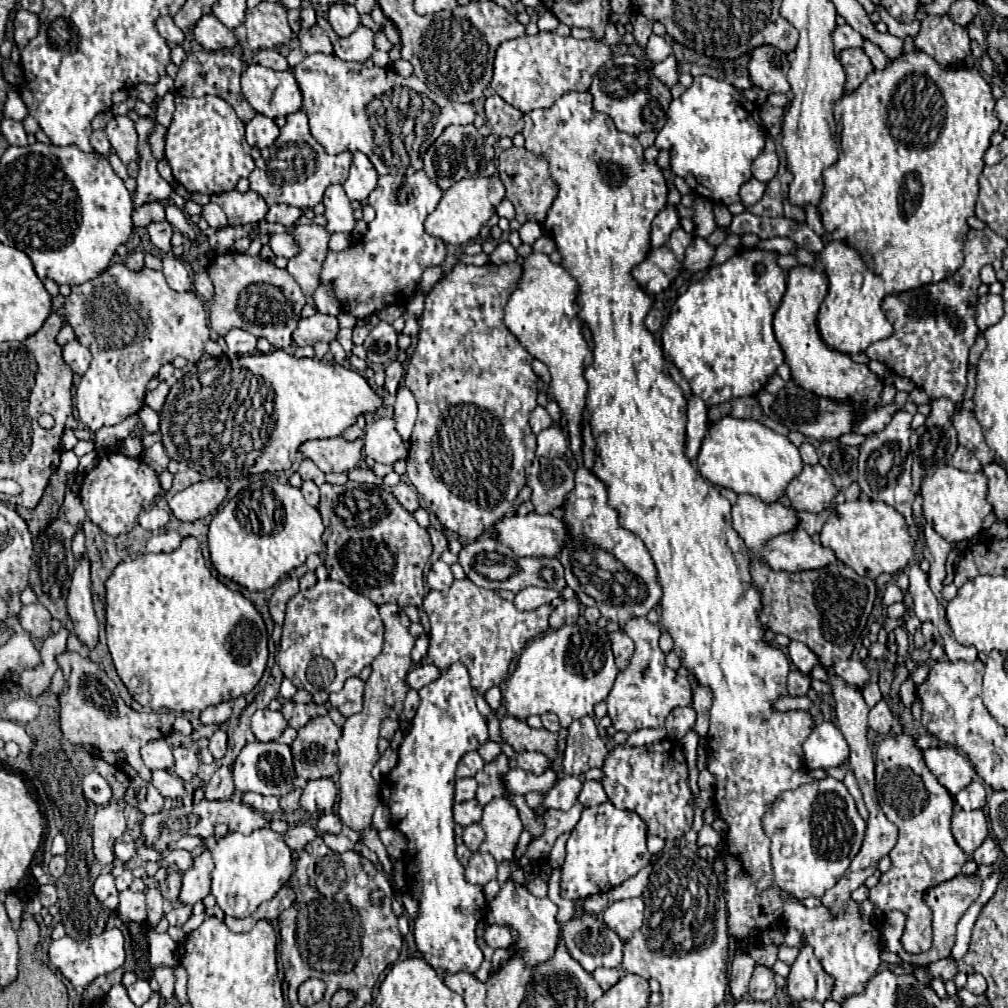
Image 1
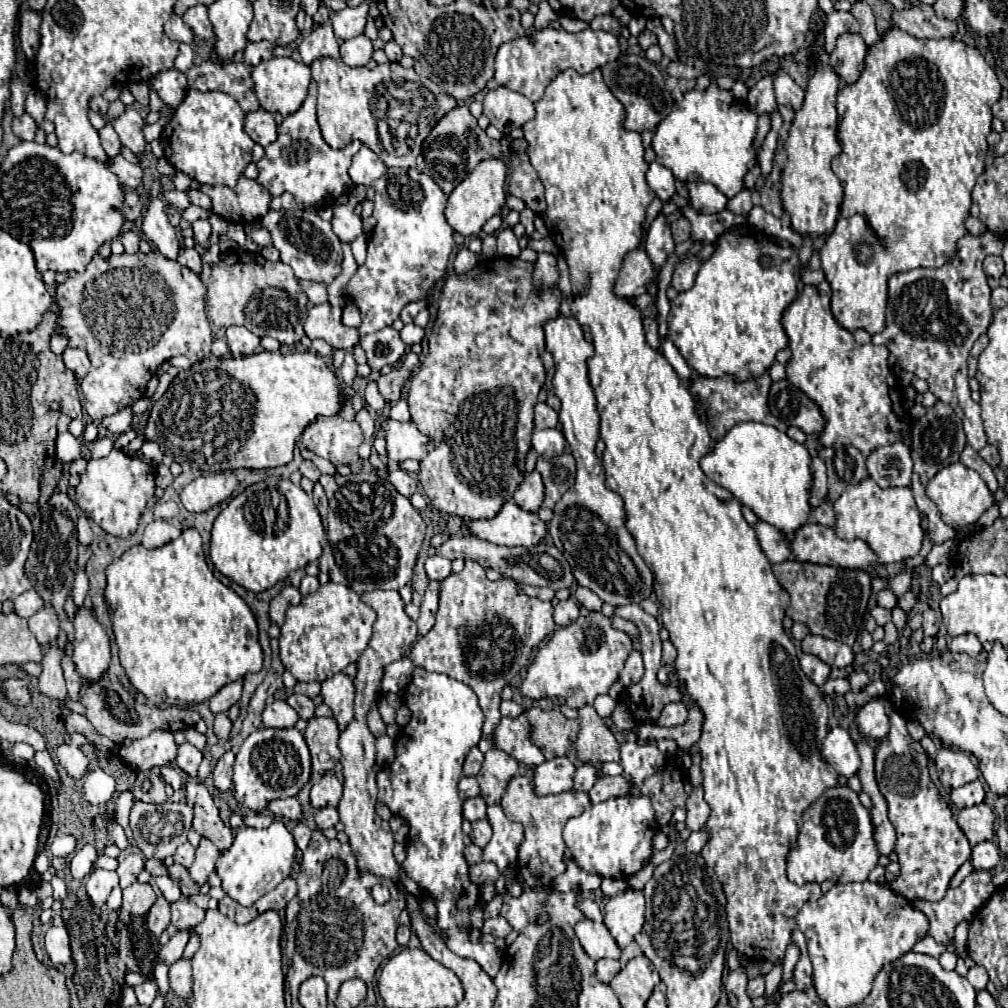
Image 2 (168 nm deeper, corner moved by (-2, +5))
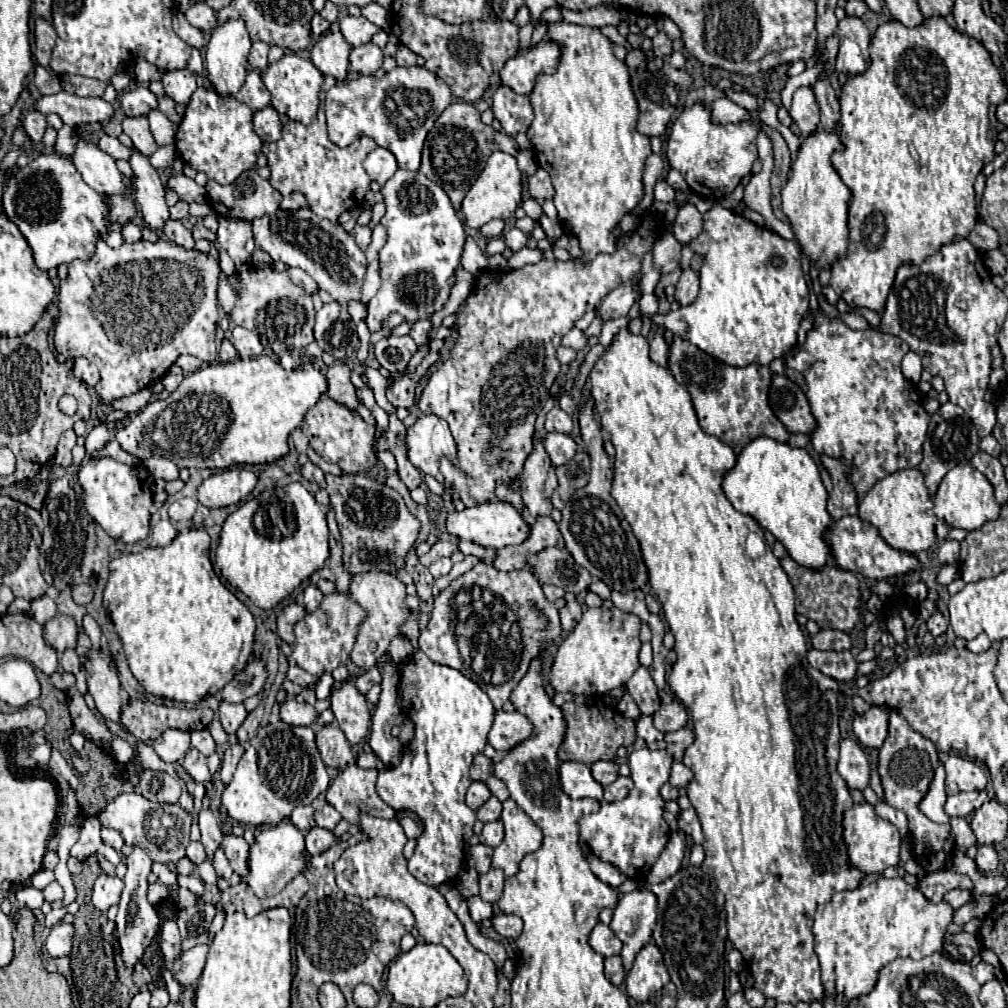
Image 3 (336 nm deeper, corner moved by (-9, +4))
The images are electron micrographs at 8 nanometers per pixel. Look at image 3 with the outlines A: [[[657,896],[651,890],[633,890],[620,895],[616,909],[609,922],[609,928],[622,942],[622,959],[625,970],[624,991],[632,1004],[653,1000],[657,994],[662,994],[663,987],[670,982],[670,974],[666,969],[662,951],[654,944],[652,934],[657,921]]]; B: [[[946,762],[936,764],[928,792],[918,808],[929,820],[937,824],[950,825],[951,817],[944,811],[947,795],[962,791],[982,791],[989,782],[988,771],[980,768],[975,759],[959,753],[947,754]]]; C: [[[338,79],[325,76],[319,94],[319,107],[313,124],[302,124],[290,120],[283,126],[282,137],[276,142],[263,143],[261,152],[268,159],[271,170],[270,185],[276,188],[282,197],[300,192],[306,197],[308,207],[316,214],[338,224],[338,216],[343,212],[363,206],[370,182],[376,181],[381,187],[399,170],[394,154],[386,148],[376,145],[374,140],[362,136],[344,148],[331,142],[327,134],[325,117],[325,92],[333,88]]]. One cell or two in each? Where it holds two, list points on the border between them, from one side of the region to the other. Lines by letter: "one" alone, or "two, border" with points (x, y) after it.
A: two, border (652, 941), (646, 943), (637, 952), (631, 968), (625, 973)
B: two, border (941, 762), (944, 770), (944, 788), (948, 793)
C: two, border (377, 147), (362, 163), (370, 181)

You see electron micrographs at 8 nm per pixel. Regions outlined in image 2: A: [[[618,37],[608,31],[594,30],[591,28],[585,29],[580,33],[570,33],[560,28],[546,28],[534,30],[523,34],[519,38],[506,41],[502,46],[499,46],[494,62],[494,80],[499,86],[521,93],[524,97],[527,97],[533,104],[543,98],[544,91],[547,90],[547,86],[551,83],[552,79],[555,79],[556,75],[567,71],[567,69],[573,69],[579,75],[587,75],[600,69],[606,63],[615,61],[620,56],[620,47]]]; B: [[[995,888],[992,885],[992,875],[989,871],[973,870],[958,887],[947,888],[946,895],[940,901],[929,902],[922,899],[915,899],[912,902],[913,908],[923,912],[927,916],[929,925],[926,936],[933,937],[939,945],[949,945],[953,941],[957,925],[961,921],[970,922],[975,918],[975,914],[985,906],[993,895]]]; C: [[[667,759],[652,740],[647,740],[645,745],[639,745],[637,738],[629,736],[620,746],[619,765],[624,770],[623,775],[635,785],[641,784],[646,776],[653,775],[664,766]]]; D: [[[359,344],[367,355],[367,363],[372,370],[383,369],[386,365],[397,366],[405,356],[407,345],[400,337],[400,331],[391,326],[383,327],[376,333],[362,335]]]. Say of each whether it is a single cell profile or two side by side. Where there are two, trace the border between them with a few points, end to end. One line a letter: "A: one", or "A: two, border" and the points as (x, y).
A: one
B: one
C: one
D: one

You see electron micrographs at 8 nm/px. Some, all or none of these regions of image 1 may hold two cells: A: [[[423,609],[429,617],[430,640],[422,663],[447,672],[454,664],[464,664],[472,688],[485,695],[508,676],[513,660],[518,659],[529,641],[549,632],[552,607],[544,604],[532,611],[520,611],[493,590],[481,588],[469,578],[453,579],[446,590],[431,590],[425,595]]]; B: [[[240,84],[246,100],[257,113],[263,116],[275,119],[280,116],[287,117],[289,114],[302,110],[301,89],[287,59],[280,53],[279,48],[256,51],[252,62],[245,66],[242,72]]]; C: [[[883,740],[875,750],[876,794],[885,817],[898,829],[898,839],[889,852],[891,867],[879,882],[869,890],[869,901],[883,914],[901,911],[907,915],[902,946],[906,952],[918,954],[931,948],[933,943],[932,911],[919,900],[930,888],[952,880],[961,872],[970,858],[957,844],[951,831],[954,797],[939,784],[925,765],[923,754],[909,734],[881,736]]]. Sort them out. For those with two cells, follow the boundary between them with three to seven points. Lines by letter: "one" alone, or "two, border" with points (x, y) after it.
A: one
B: two, border (251, 62), (275, 70), (290, 69)
C: one

